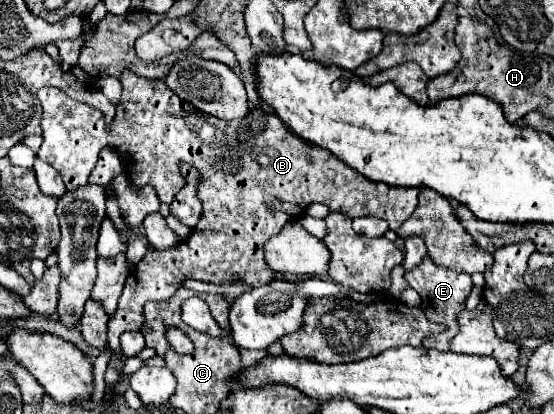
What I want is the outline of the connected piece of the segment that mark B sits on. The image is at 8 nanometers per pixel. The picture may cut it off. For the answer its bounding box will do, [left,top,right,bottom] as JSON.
[37,71,419,369]

